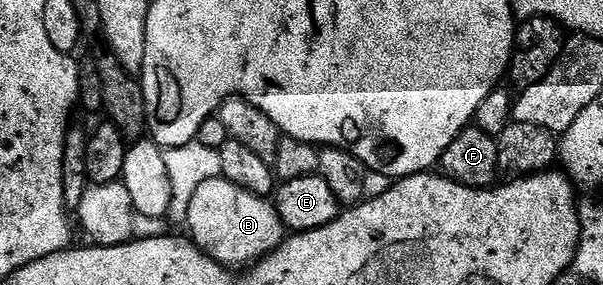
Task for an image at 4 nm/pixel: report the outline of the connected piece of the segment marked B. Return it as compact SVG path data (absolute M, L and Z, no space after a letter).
M222 176L208 179L192 195L186 225L189 240L223 267L257 263L284 240L282 220L273 200L252 195L252 191L244 191L244 187L236 187Z

